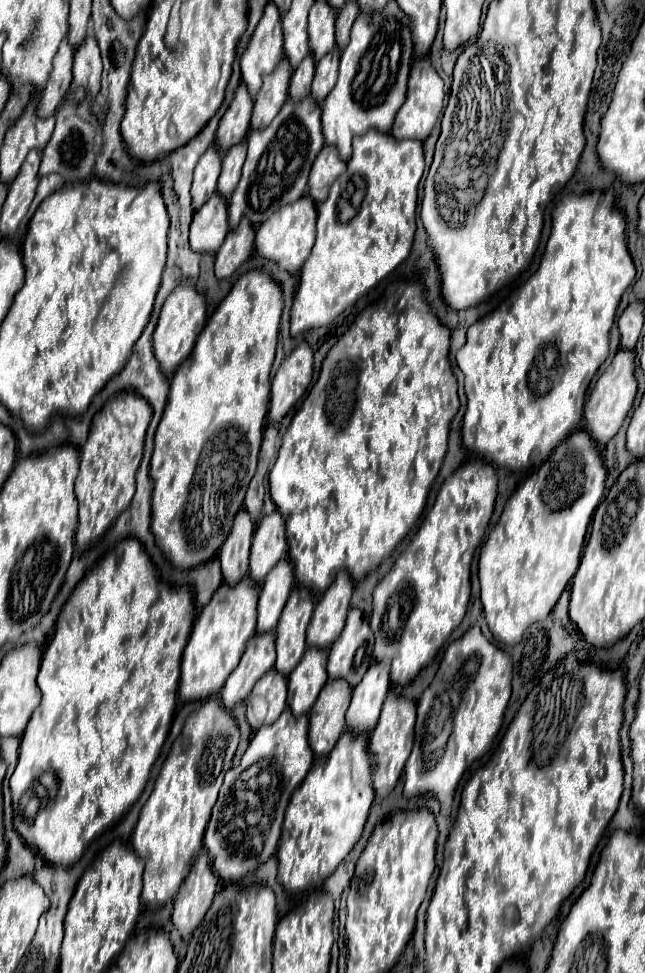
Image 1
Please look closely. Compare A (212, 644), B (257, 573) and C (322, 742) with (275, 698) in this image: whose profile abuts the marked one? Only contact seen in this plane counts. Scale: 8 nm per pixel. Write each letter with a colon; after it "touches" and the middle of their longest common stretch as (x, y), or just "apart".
A: apart
B: apart
C: apart

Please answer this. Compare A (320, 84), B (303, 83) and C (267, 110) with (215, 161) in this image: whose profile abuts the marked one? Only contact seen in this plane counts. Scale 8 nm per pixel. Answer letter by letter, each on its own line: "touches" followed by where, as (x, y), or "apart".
A: apart
B: apart
C: apart

